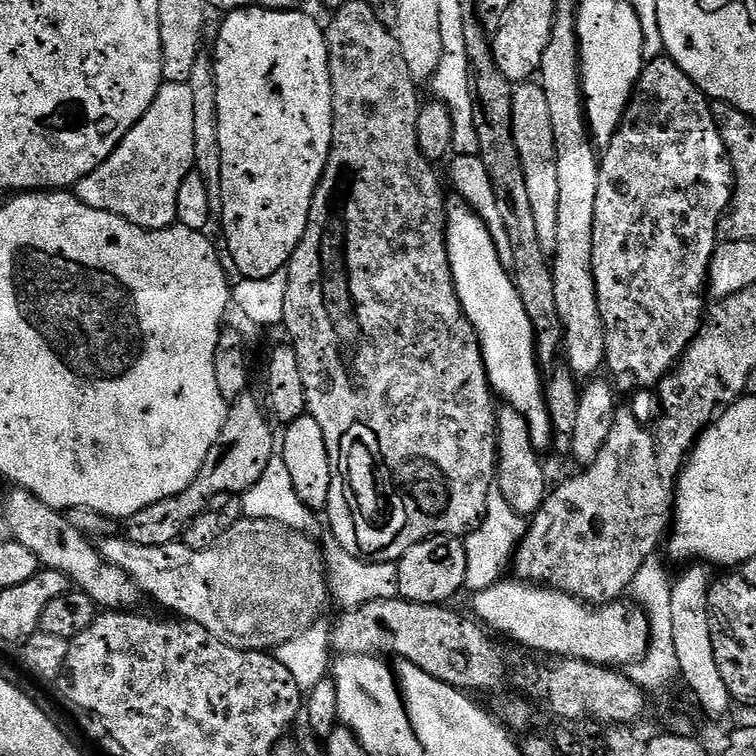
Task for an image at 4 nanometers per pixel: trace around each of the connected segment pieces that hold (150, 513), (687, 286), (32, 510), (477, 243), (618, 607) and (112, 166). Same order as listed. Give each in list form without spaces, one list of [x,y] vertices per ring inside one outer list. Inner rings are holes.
[[[245,394],[229,403],[226,422],[222,422],[222,430],[210,454],[206,454],[202,470],[198,470],[198,474],[183,490],[173,492],[161,500],[153,500],[150,506],[137,508],[134,514],[126,517],[122,532],[130,542],[138,542],[138,546],[177,543],[183,537],[186,526],[190,526],[198,514],[205,512],[210,502],[218,498],[218,494],[240,496],[258,482],[277,451],[278,440],[272,437],[273,425],[265,405],[257,397],[256,400],[252,394]]]
[[[661,54],[657,60],[647,61],[643,70],[640,71],[636,89],[632,91],[632,97],[628,99],[628,105],[624,108],[624,118],[620,122],[620,128],[614,134],[614,138],[610,138],[610,142],[602,149],[599,161],[598,202],[594,202],[592,269],[598,294],[598,310],[606,334],[606,354],[604,355],[606,372],[609,372],[607,375],[610,377],[611,383],[621,393],[623,393],[622,391],[636,392],[639,388],[655,389],[660,381],[676,367],[676,363],[683,358],[684,351],[687,350],[690,342],[700,330],[702,317],[706,312],[706,303],[704,304],[705,297],[703,295],[700,297],[699,292],[703,293],[708,283],[708,267],[718,243],[716,239],[718,222],[727,212],[728,203],[732,201],[732,187],[736,184],[736,180],[732,176],[732,164],[728,161],[728,151],[722,142],[722,134],[718,134],[718,126],[714,126],[708,97],[676,63],[664,54]]]
[[[16,486],[11,490],[13,492],[4,500],[2,515],[10,526],[11,537],[32,550],[41,567],[66,574],[68,580],[101,609],[130,610],[138,606],[136,604],[142,600],[142,593],[137,584],[124,571],[105,562],[99,549],[69,524],[63,511],[51,508],[25,488]]]
[[[463,202],[447,209],[446,246],[460,305],[480,343],[488,384],[507,407],[518,410],[526,418],[534,446],[544,450],[554,440],[544,401],[545,381],[542,376],[540,380],[542,369],[536,363],[536,335],[530,318],[526,318],[526,306],[518,298],[513,273],[500,259],[483,218]]]
[[[508,579],[490,585],[471,597],[471,611],[475,619],[493,633],[501,632],[524,648],[549,652],[547,655],[552,658],[585,660],[605,666],[635,664],[647,654],[652,631],[647,614],[635,603],[613,602],[589,606],[558,588]]]
[[[163,83],[146,114],[98,170],[74,186],[74,195],[94,210],[118,214],[139,228],[153,232],[176,224],[178,190],[182,178],[194,170],[194,94],[188,84]]]

